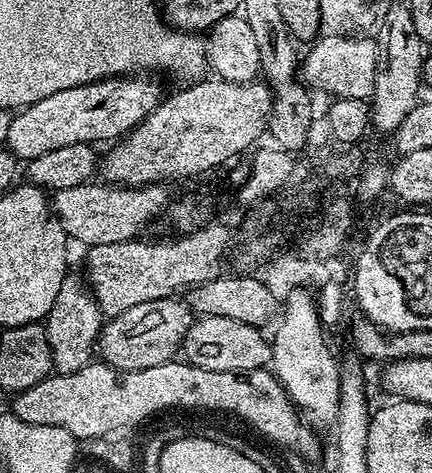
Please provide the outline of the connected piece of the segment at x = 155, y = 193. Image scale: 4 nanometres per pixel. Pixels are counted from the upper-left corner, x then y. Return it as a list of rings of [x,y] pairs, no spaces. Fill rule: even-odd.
[[[95,181],[75,185],[75,189],[59,189],[52,192],[51,210],[63,225],[66,236],[74,244],[85,243],[86,248],[95,245],[115,245],[132,243],[137,235],[161,210],[168,208],[171,198],[164,186],[151,187],[118,187],[100,185]]]

